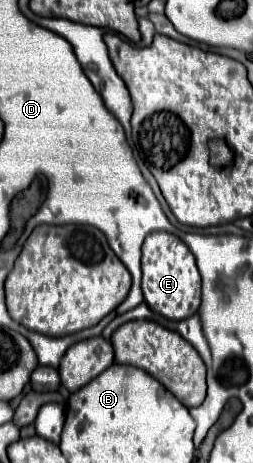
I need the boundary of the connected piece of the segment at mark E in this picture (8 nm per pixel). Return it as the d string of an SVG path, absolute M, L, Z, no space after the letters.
M165 231L149 233L143 241L141 267L143 267L143 297L151 311L175 321L197 313L201 303L201 277L193 253L177 235Z

